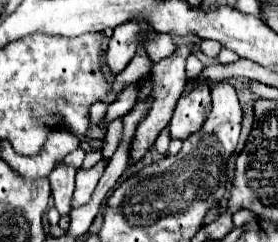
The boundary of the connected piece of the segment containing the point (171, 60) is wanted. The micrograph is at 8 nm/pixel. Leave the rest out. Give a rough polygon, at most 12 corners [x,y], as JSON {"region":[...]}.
{"region":[[193,43],[153,63],[153,105],[139,123],[131,161],[139,161],[169,123],[185,87]]}

